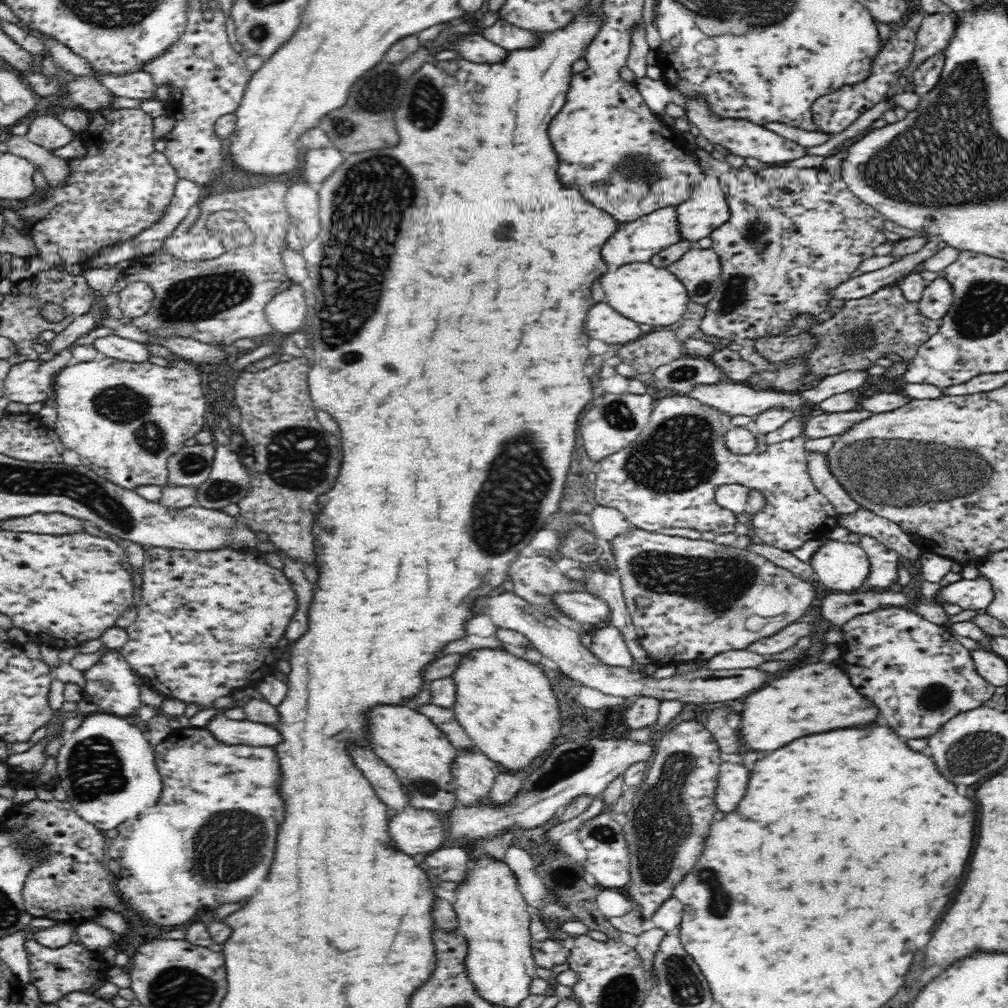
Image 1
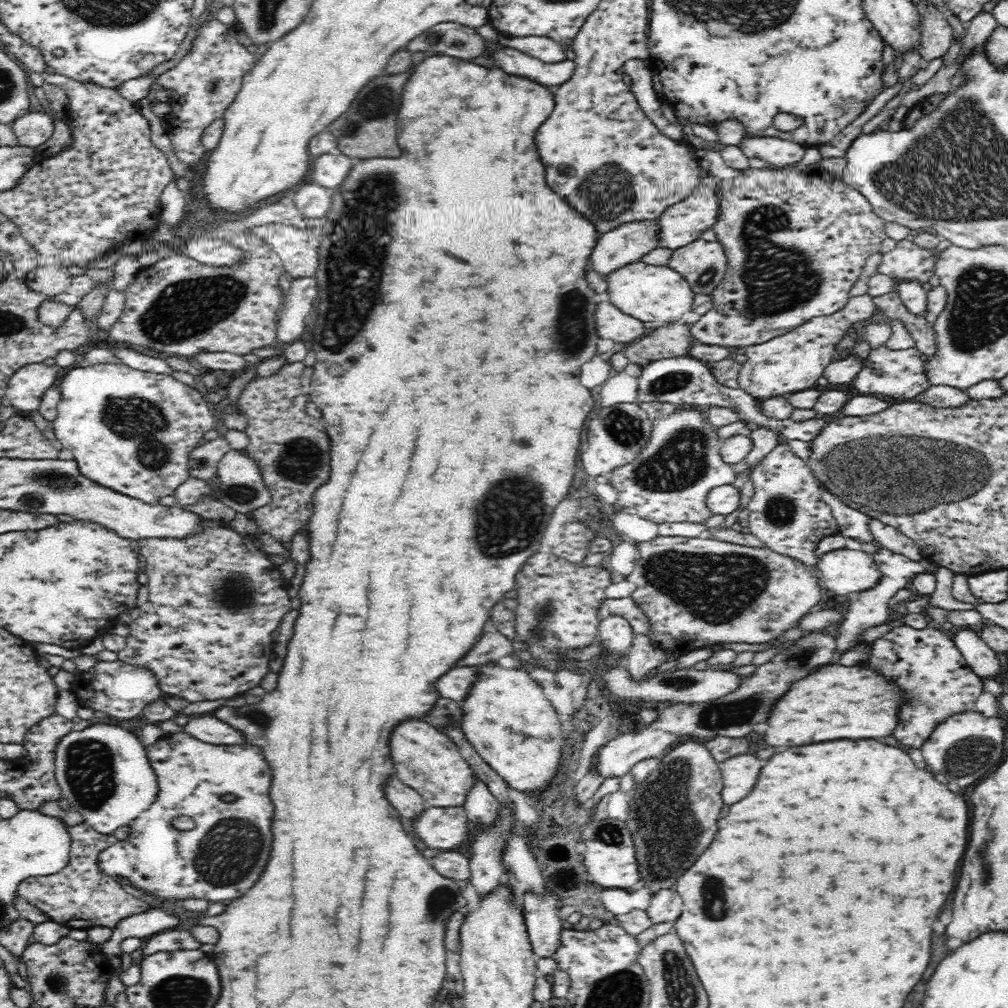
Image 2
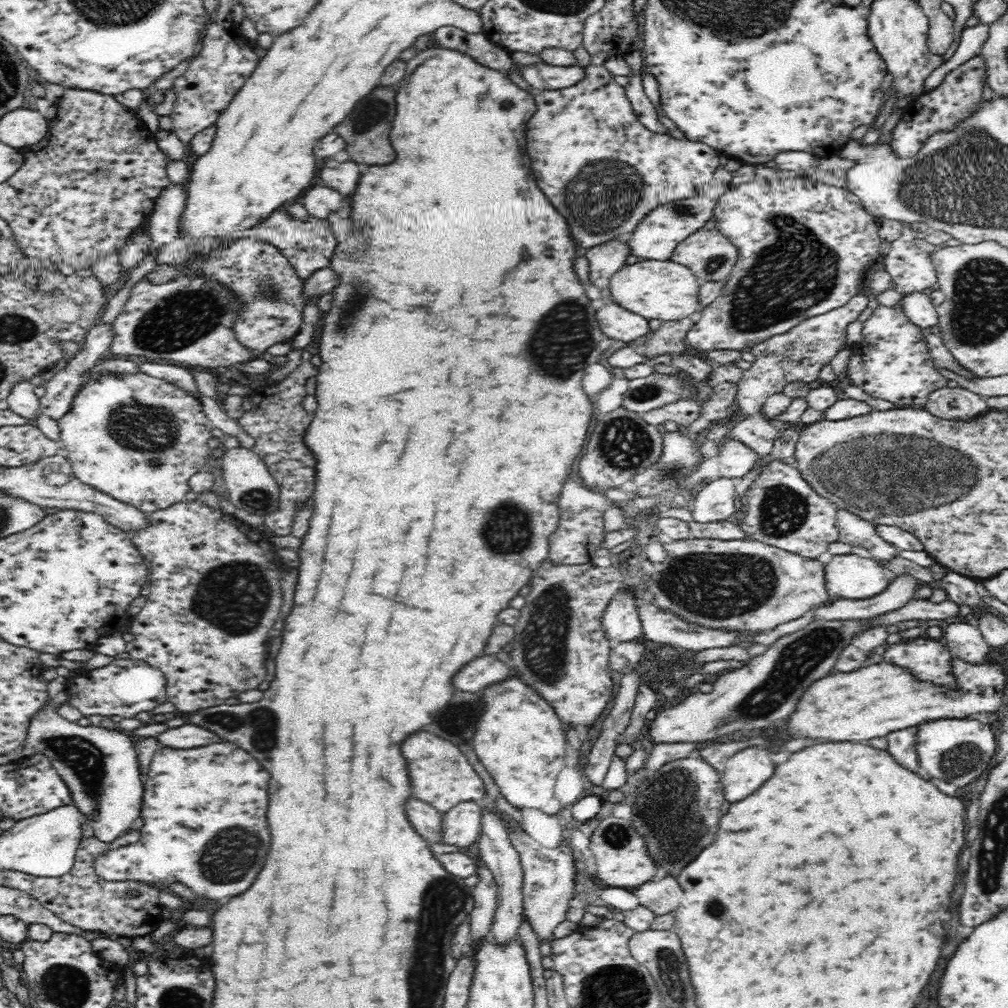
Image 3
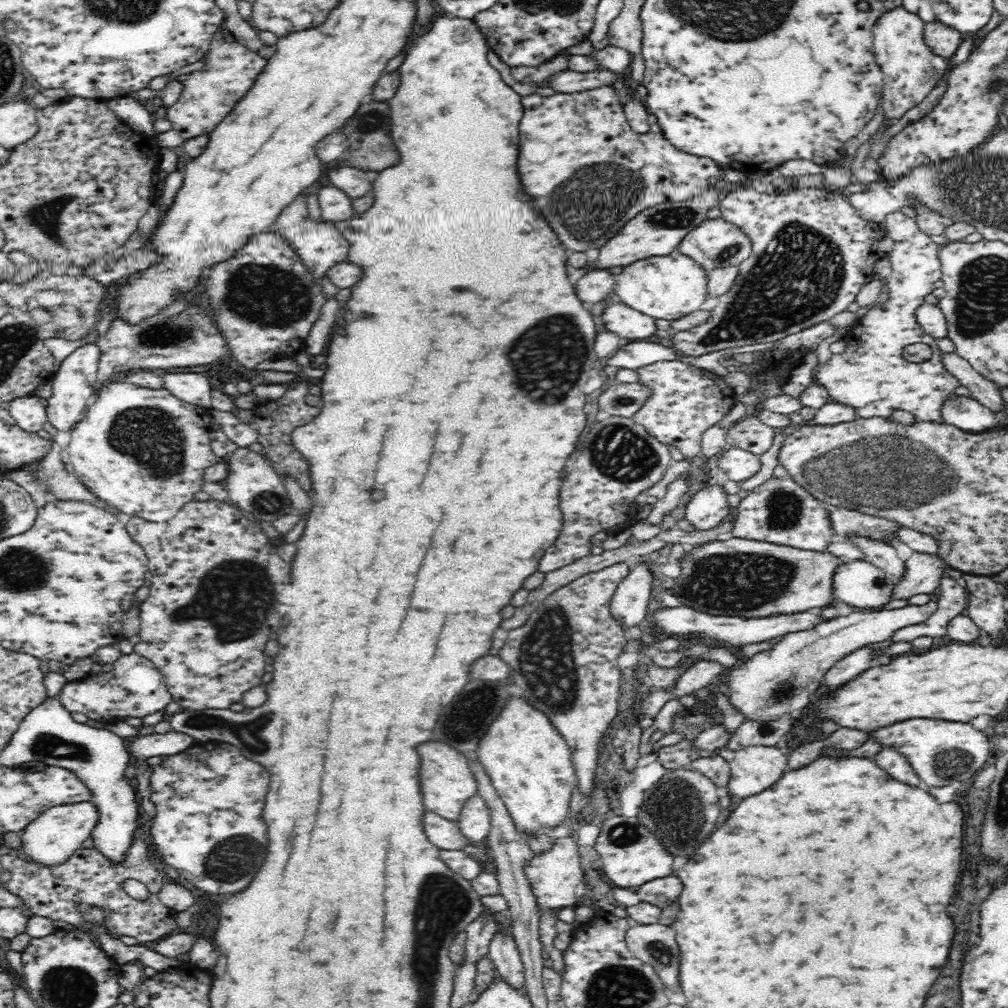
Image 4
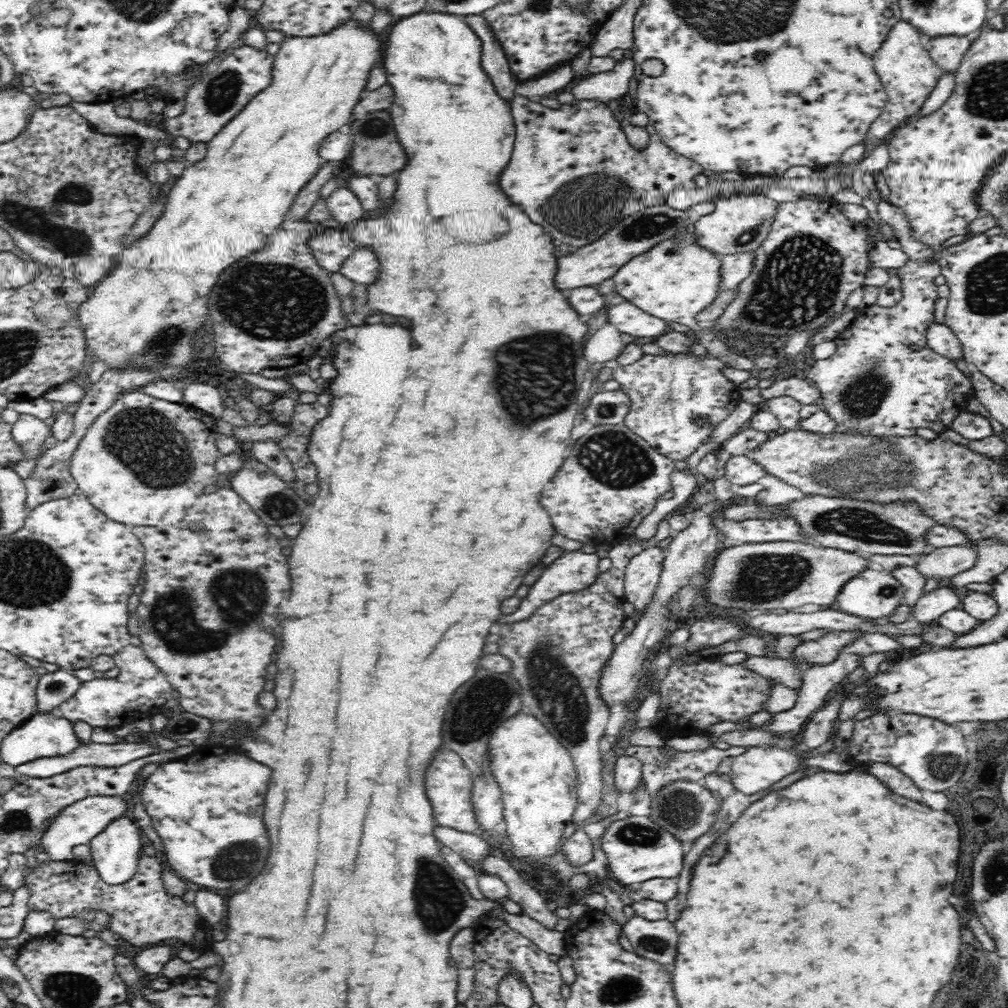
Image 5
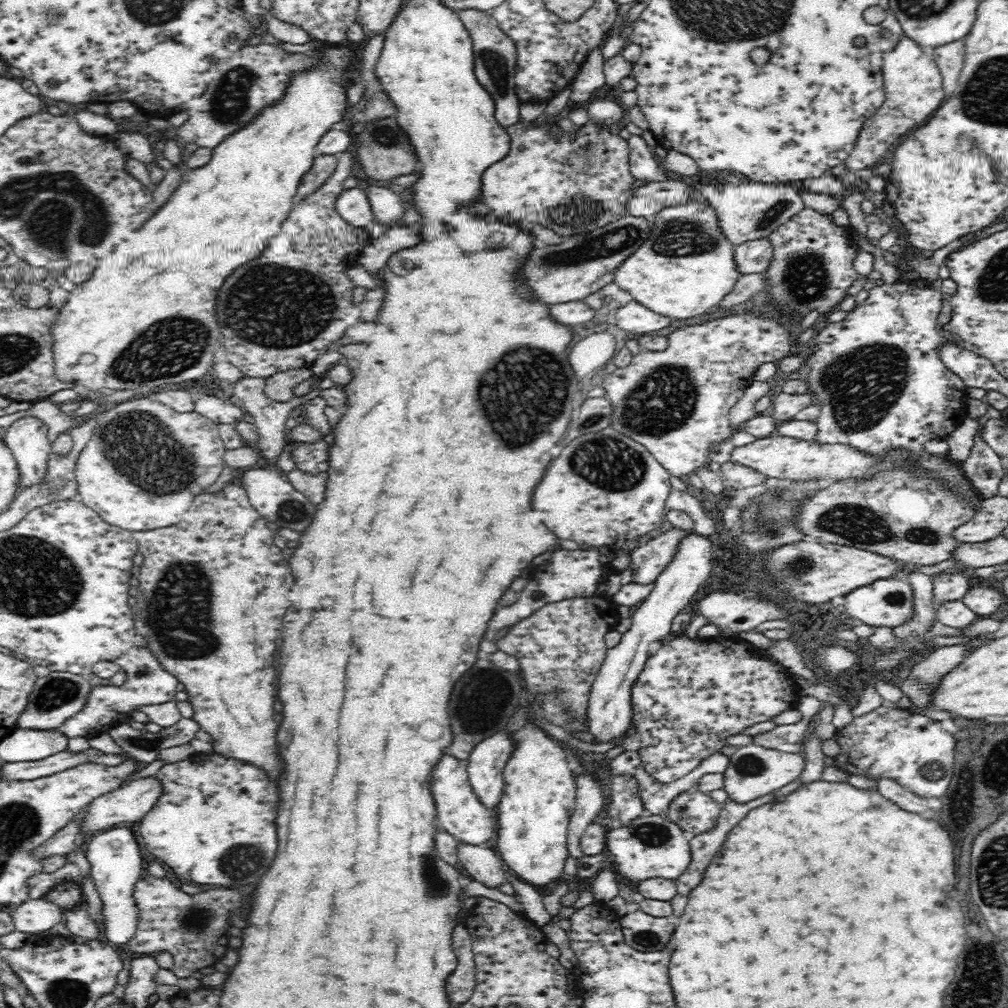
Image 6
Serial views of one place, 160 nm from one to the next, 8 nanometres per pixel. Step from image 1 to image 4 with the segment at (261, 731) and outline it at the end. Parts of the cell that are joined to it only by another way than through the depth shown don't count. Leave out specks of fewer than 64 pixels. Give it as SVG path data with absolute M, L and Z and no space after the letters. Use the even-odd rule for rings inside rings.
M171 730L165 733L140 735L127 749L134 758L147 760L150 757L170 756L170 754L184 752L194 744L198 742L189 734Z

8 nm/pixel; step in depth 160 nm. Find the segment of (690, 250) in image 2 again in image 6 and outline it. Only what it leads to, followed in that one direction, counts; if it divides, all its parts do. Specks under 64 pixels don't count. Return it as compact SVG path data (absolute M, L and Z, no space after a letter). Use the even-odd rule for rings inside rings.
M747 180L738 185L722 182L701 187L699 191L714 209L718 229L734 247L743 242L768 239L780 224L798 214L805 206L800 197L801 188L797 184L785 186L784 183L757 183Z

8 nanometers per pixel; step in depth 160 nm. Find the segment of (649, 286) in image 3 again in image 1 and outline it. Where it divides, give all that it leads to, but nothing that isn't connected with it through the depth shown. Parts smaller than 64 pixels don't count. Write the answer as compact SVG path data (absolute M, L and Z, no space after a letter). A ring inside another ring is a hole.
M633 262L606 272L602 278L606 303L622 316L630 317L638 324L663 327L679 324L689 303L688 291L682 281L667 268L658 268L651 262Z

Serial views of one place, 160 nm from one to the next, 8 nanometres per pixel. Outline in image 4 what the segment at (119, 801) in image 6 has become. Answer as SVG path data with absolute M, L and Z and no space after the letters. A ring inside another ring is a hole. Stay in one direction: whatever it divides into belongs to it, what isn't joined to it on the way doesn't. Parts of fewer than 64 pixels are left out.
M92 801L79 802L53 806L43 812L36 820L31 820L26 828L19 831L18 836L22 841L20 849L14 849L15 853L20 851L26 855L32 863L47 868L60 868L62 863L70 861L70 856L83 846L83 842L91 836L96 822L98 822L98 809Z

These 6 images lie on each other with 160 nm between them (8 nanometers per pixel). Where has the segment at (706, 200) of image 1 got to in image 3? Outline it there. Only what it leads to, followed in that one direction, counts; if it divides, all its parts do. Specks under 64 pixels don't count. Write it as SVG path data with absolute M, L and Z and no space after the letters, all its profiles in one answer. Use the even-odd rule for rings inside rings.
M697 194L696 198L675 200L649 212L634 229L634 232L627 237L627 245L631 248L631 254L634 256L667 261L683 240L699 231L711 218L712 208L708 210L706 202Z

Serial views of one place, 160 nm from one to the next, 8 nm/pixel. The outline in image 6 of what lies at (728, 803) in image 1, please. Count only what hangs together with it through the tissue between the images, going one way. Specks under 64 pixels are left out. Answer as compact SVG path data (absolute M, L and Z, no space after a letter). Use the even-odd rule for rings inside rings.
M750 743L738 746L734 754L729 756L729 764L723 772L723 788L728 793L729 799L734 802L754 801L756 798L798 779L804 769L805 758L801 753L780 752L780 750Z

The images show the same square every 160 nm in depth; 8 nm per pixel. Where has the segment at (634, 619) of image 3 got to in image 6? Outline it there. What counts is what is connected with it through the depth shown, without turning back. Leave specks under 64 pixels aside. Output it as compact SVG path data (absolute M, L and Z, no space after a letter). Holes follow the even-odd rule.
M673 527L662 534L654 534L654 538L636 547L631 552L630 571L631 582L634 584L653 584L661 572L664 572L668 562L672 560L678 542L688 532Z

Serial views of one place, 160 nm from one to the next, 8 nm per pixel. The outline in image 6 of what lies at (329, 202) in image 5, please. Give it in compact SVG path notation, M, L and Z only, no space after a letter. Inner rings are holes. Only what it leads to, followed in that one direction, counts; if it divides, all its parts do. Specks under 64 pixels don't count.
M357 187L342 191L336 198L335 209L355 229L363 229L375 220L366 191Z

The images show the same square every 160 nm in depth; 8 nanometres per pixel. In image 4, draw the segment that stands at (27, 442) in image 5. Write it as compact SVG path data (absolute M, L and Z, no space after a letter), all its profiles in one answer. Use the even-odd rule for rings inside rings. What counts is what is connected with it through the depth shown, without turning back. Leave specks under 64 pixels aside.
M36 395L19 397L10 402L8 412L15 418L16 425L24 431L36 433L49 422L46 408Z

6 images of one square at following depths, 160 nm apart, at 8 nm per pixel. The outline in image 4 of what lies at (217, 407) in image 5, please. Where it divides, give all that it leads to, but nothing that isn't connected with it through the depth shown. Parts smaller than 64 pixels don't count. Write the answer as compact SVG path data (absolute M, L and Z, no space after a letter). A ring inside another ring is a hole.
M176 372L160 374L163 386L178 399L210 409L212 407L211 384L202 373Z

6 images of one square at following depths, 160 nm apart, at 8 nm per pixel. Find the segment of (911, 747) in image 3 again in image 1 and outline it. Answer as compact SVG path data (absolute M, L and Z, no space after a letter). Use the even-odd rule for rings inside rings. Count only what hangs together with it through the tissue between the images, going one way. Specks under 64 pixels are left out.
M902 606L878 608L854 616L838 631L844 638L837 644L840 657L836 664L850 677L854 688L876 704L880 716L902 739L928 738L950 718L982 706L994 694L995 686L977 671L971 652L952 636L947 626L928 621L916 610Z

